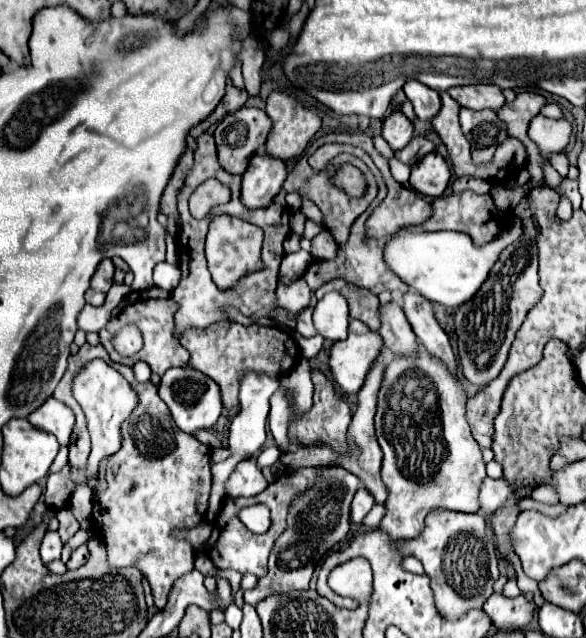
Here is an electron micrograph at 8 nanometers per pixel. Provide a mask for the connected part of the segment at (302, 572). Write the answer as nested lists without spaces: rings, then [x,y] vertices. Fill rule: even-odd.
[[[334,466],[326,468],[320,480],[316,480],[314,488],[300,496],[300,500],[294,500],[288,516],[288,528],[276,542],[276,548],[272,550],[272,556],[268,560],[268,574],[258,580],[256,588],[244,592],[244,604],[258,606],[258,602],[276,592],[308,588],[316,560],[320,560],[350,530],[350,502],[358,488],[360,480],[352,472],[344,470],[342,466]]]

